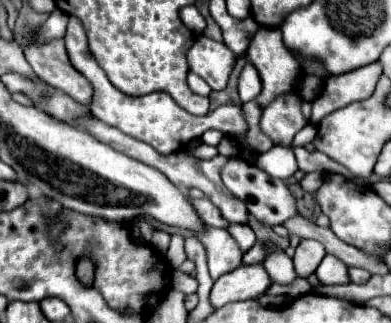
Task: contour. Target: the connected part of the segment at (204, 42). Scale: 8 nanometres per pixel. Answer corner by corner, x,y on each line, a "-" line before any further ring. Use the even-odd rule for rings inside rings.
199,36
193,48
187,52
187,60
191,72
201,76
211,86
211,90
223,90
237,56
223,42

